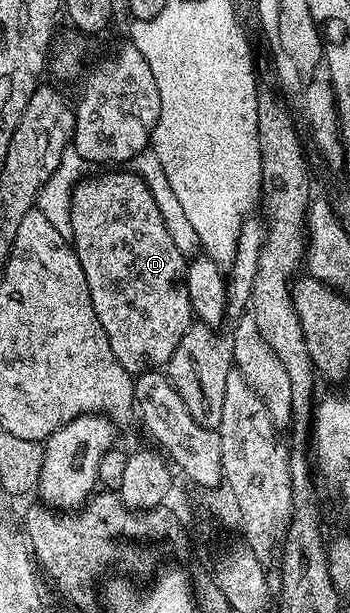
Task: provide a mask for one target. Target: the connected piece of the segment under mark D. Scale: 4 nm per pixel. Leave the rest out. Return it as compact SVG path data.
M103 171L100 177L84 176L83 180L71 192L71 235L70 242L77 259L81 263L81 271L85 271L85 283L89 283L89 295L93 299L93 311L97 311L97 319L101 319L101 327L105 327L105 335L109 335L109 347L113 347L113 355L117 355L117 363L125 367L133 375L148 373L150 369L162 370L167 361L177 351L177 343L181 343L181 335L193 324L193 314L189 303L189 293L185 291L183 270L185 258L177 247L173 247L173 239L169 239L169 231L165 228L165 219L161 219L161 211L157 211L157 203L149 191L149 187L135 172Z

